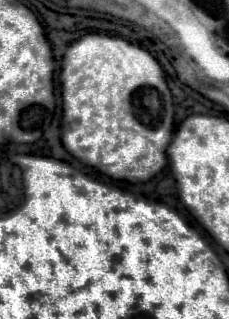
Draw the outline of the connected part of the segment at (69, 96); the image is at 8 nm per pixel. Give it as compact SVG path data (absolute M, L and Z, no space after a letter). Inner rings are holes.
M89 32L72 42L62 58L62 144L80 162L113 181L148 182L166 166L166 146L174 132L172 94L159 62L137 43Z

